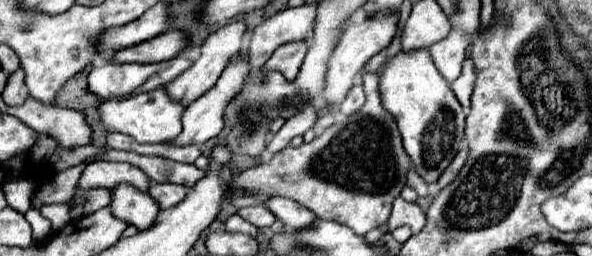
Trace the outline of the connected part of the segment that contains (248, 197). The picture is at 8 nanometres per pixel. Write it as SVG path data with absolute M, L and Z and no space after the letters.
M363 72L363 88L367 94L365 106L357 114L349 116L345 122L337 122L329 126L321 136L317 136L309 144L303 144L299 148L289 146L277 152L269 162L255 166L251 170L245 170L241 174L233 174L227 180L227 186L229 186L227 196L231 198L231 204L235 204L237 208L245 208L255 204L265 204L269 196L285 196L313 210L317 218L341 222L359 236L365 236L369 230L387 224L391 214L391 204L405 188L405 176L411 168L411 158L403 150L403 142L397 130L395 118L381 106L379 74Z

